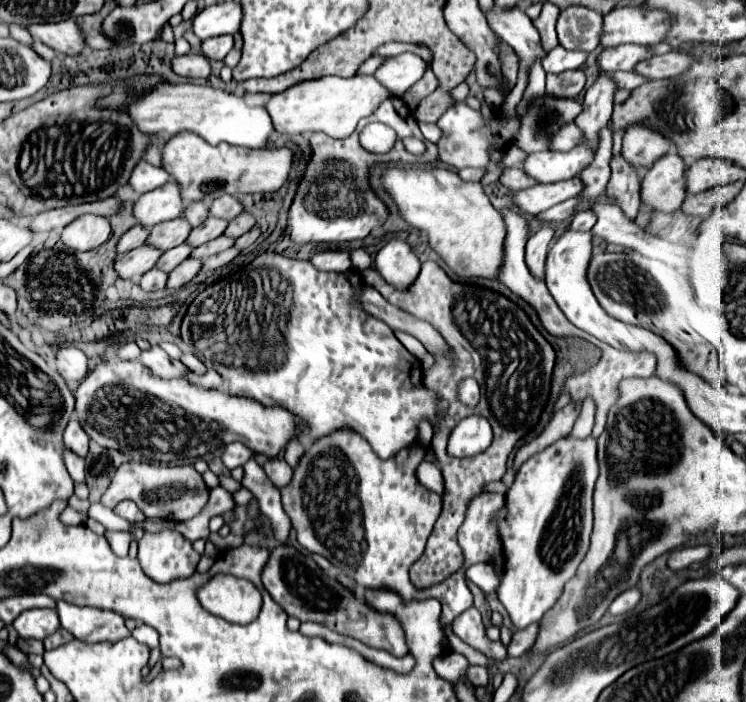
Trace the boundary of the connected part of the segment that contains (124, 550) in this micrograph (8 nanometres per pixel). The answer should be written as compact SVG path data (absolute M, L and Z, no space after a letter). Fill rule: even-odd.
M106 531L106 539L112 547L112 551L120 557L126 557L128 555L128 545L130 545L130 533L126 531Z

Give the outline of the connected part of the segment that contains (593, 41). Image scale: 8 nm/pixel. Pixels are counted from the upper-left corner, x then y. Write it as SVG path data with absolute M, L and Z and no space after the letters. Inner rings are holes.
M570 5L560 13L556 31L562 47L590 53L600 43L602 15L582 5Z

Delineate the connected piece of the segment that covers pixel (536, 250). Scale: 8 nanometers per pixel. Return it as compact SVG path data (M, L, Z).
M542 227L526 243L526 263L532 271L532 275L538 275L540 279L544 277L544 259L546 259L548 245L550 245L552 237L554 237L554 229Z

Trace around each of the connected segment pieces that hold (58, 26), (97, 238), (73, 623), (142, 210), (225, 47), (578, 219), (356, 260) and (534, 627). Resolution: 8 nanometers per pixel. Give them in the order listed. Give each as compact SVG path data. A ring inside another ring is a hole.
M72 17L68 21L58 23L32 23L26 29L36 41L42 41L58 53L78 55L84 47L82 33Z
M80 215L62 231L62 241L74 251L90 251L110 237L110 221L98 215Z
M56 601L56 611L60 617L60 625L84 643L118 641L130 635L124 619L112 611L78 607L68 601Z
M170 179L156 191L148 191L140 195L134 203L134 217L144 227L154 227L156 223L178 219L184 213L184 201L180 193L180 185Z
M220 35L220 37L212 37L212 39L204 41L204 43L202 43L202 53L204 53L208 59L222 61L232 47L234 47L232 35Z
M591 209L579 212L572 221L572 229L578 229L578 231L588 231L594 227L596 223L596 216Z
M358 249L358 251L352 251L352 265L362 271L362 269L368 269L372 265L372 259L364 249Z
M532 623L530 627L526 627L526 629L522 629L522 631L516 631L514 635L512 635L512 641L510 641L510 645L507 647L507 653L510 657L520 657L520 655L524 655L526 651L530 651L530 647L534 645L534 641L536 641L536 637L538 637L538 623Z

